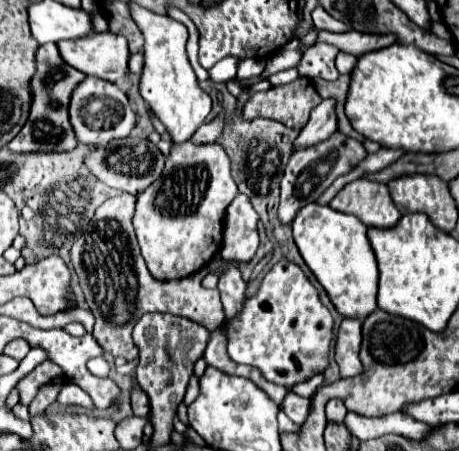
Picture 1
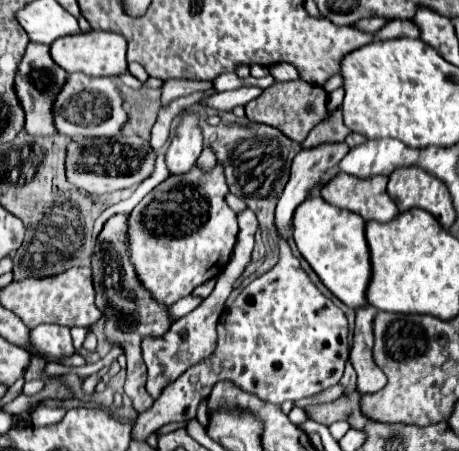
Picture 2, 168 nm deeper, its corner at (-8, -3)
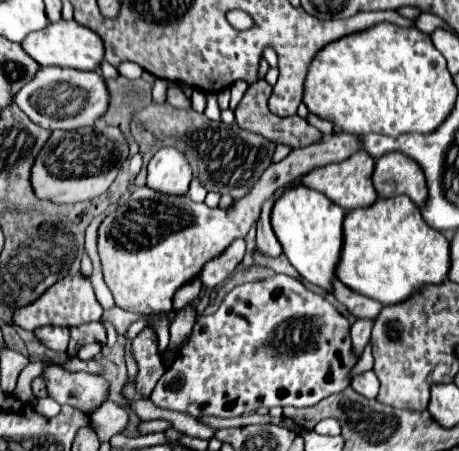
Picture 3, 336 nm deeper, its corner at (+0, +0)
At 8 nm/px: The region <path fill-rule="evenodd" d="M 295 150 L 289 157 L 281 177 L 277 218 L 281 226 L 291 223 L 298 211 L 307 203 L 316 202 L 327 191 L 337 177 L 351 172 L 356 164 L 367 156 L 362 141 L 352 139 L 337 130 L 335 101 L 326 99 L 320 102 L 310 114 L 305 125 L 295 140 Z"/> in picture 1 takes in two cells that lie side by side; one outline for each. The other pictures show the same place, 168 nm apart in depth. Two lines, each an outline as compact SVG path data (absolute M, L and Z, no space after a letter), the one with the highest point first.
M333 99L323 100L312 109L308 124L300 130L294 147L295 149L308 149L327 140L336 131L335 101Z
M339 130L327 140L308 149L295 149L289 157L288 163L281 177L277 218L281 226L291 223L298 211L307 203L316 202L327 191L337 177L351 172L356 164L367 156L362 141L352 139Z

